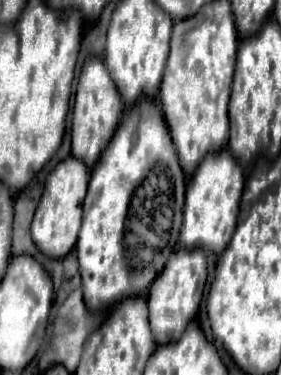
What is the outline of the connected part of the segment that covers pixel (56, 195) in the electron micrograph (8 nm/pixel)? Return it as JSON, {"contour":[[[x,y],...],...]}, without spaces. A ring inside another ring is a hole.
{"contour":[[[70,156],[64,158],[48,174],[40,204],[32,220],[32,240],[46,256],[62,258],[76,246],[82,218],[82,198],[86,196],[86,186],[88,186],[88,170],[86,166],[82,166],[82,162],[78,162],[78,158]]]}

